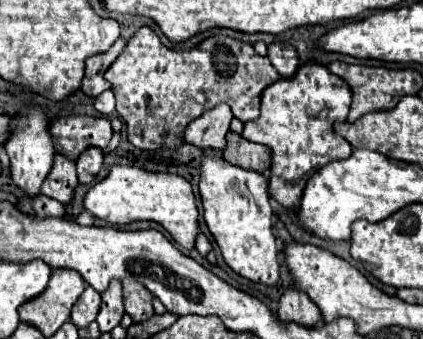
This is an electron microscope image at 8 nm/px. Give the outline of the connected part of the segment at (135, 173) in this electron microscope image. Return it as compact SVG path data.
M118 164L112 166L110 174L88 190L84 198L84 208L112 226L126 226L130 222L142 222L142 220L162 224L174 238L174 242L186 250L194 248L200 230L196 198L186 178L164 172L154 174L134 166L118 166Z

